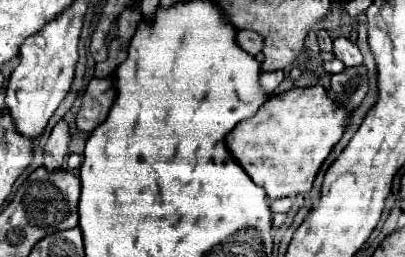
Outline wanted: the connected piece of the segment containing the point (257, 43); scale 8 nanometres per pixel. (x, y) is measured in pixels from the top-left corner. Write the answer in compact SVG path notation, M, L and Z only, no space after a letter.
M239 30L239 34L237 34L237 44L239 44L245 52L249 52L249 54L253 54L253 56L257 56L257 54L263 50L263 38L261 38L259 34L255 34L253 30Z

